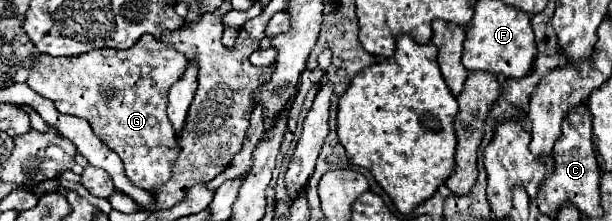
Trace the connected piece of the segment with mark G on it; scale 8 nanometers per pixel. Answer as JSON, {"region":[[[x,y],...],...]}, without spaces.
{"region":[[[145,34],[135,46],[127,50],[101,48],[75,58],[53,58],[47,54],[37,54],[29,64],[27,86],[35,90],[39,96],[49,98],[61,114],[85,118],[91,124],[93,132],[99,136],[99,140],[115,154],[119,154],[127,178],[143,190],[153,190],[171,178],[171,166],[173,160],[177,158],[177,136],[173,132],[173,126],[169,124],[165,110],[167,110],[167,92],[183,76],[185,68],[187,68],[185,54]]]}

